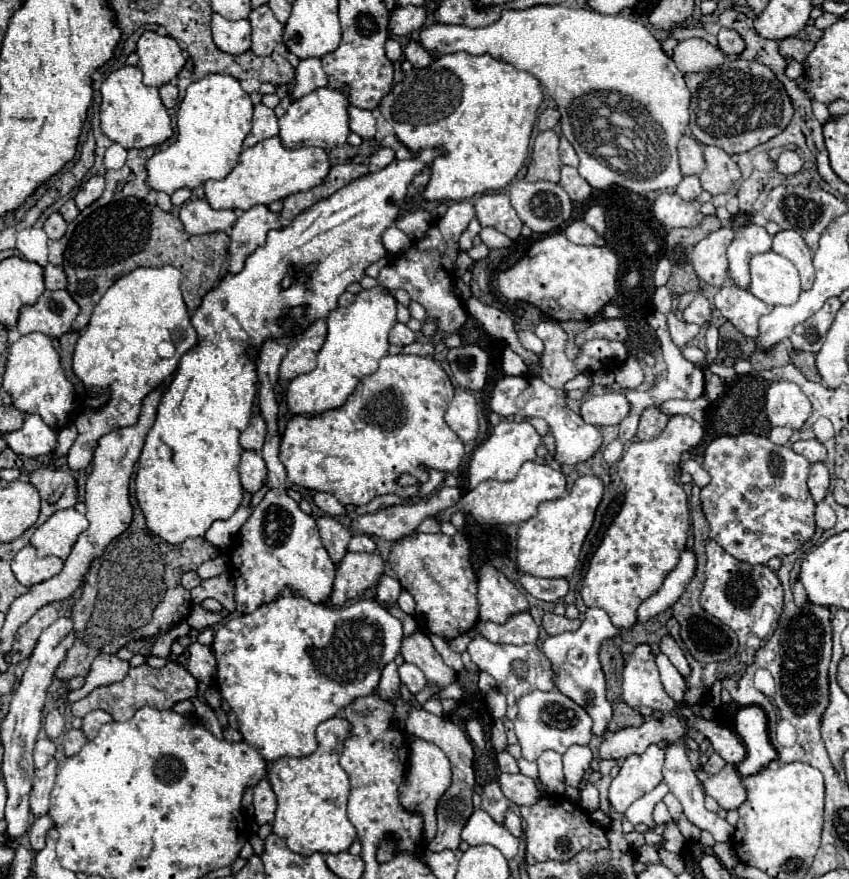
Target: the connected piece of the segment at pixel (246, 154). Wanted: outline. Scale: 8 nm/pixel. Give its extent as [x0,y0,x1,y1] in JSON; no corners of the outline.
[204,136,330,210]

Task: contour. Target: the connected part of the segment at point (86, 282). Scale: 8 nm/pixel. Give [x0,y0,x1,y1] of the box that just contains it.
[64,198,228,332]

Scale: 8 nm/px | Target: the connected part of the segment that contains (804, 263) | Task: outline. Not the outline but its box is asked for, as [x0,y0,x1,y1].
[772,230,814,290]

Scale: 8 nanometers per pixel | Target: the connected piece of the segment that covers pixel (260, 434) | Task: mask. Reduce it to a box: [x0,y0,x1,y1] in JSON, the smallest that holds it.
[240,414,266,452]

